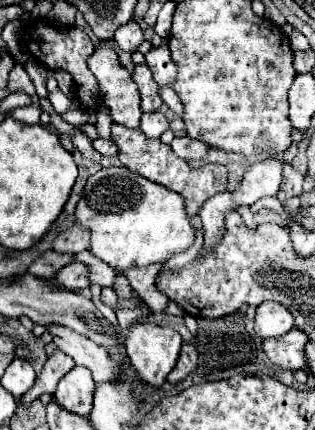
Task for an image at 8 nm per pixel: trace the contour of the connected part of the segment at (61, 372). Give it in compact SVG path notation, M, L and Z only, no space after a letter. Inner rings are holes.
M55 352L51 358L47 358L43 370L41 370L41 376L37 376L35 384L21 396L21 404L23 406L29 406L33 400L37 400L43 392L49 392L53 394L55 388L57 388L57 382L73 368L73 360L63 354L63 352Z

